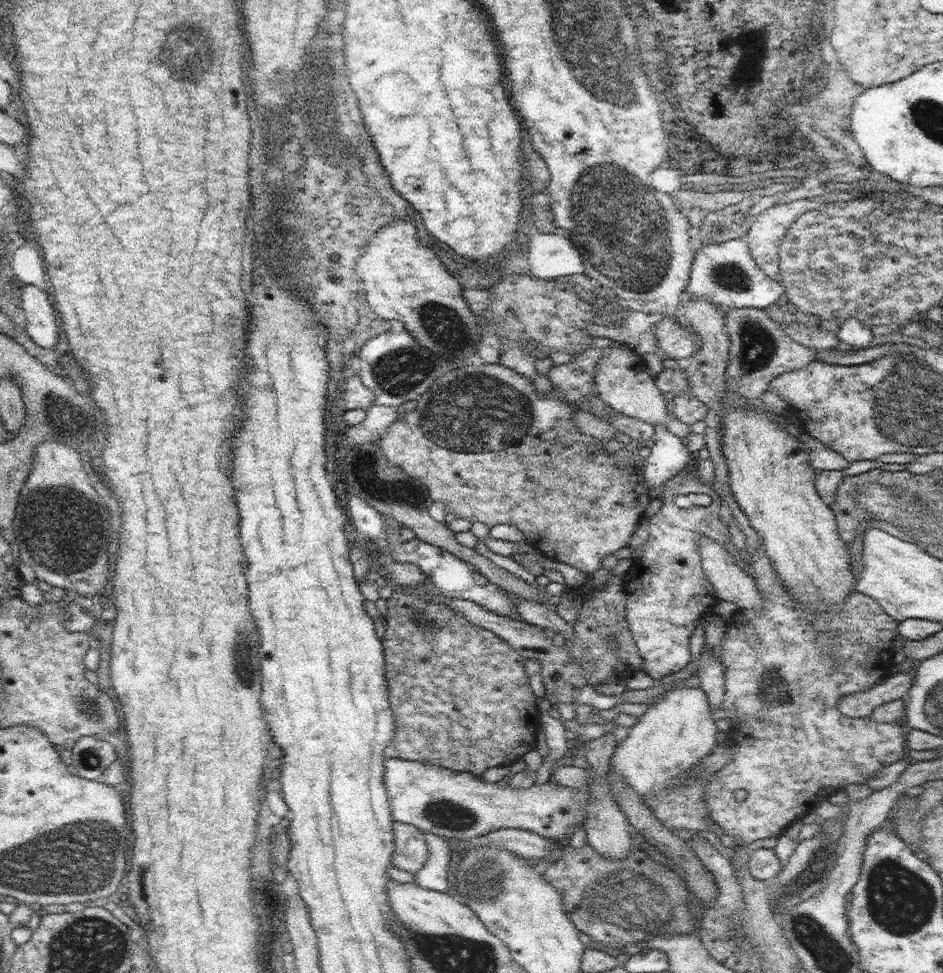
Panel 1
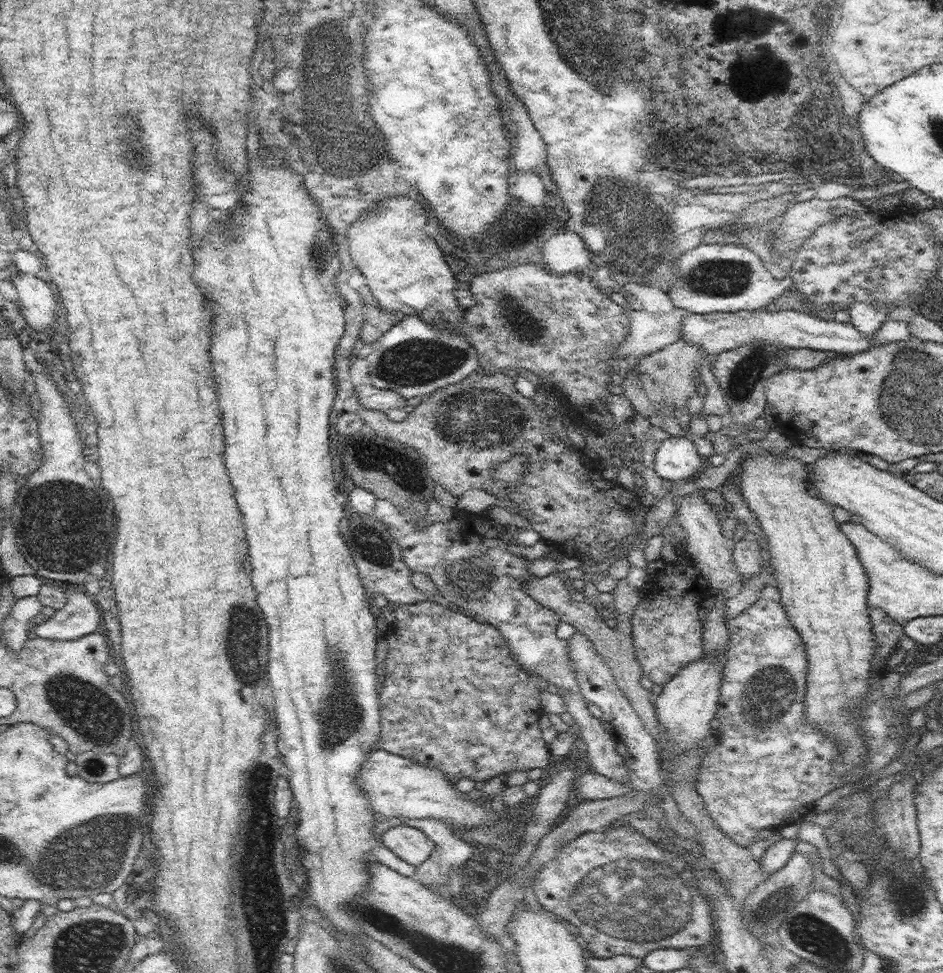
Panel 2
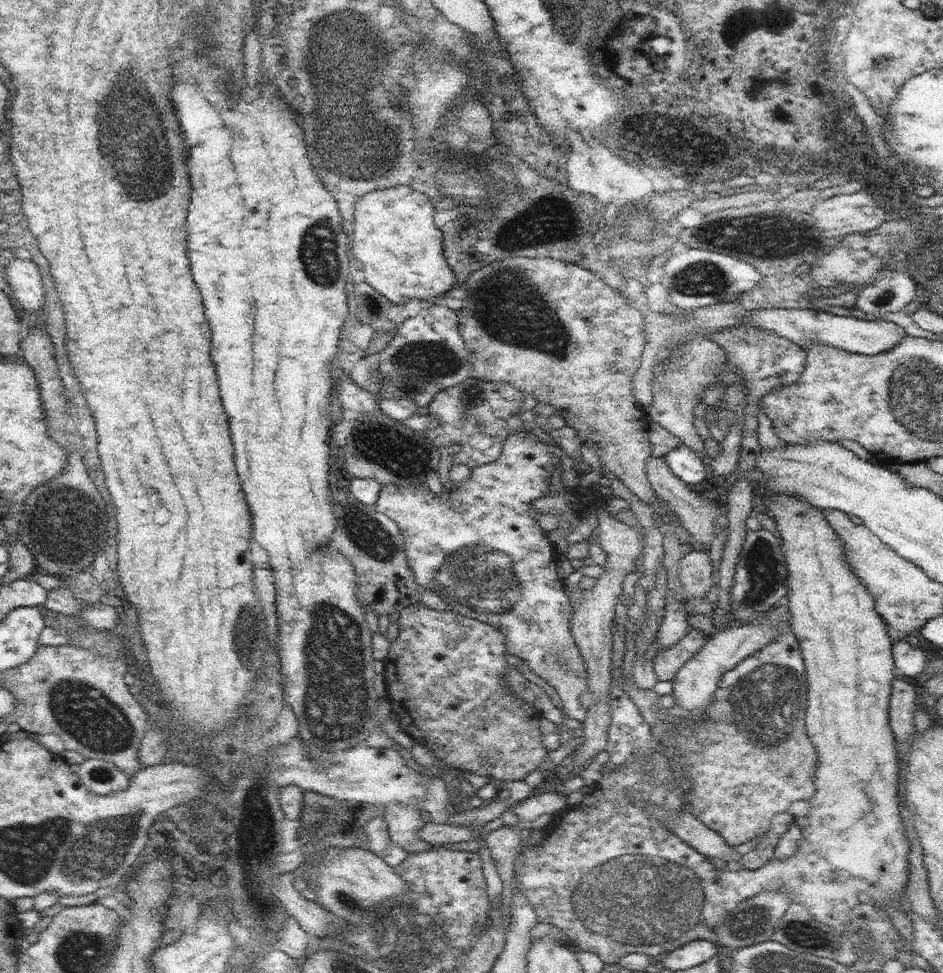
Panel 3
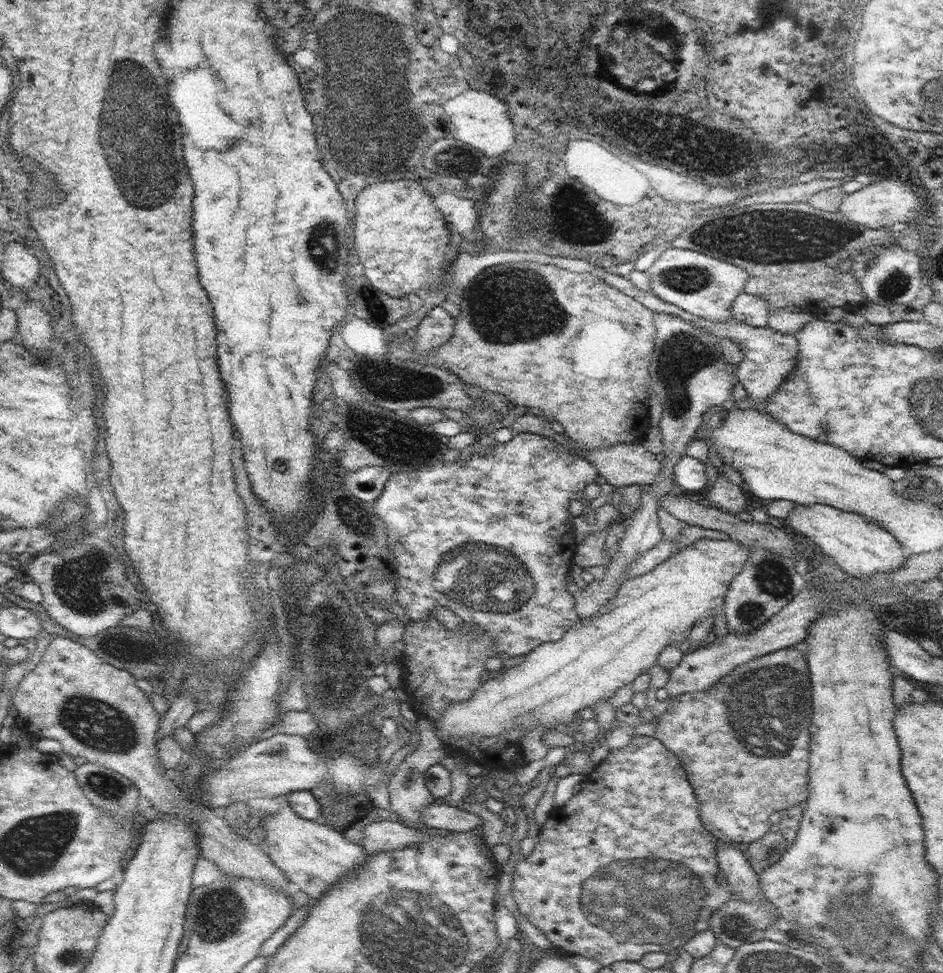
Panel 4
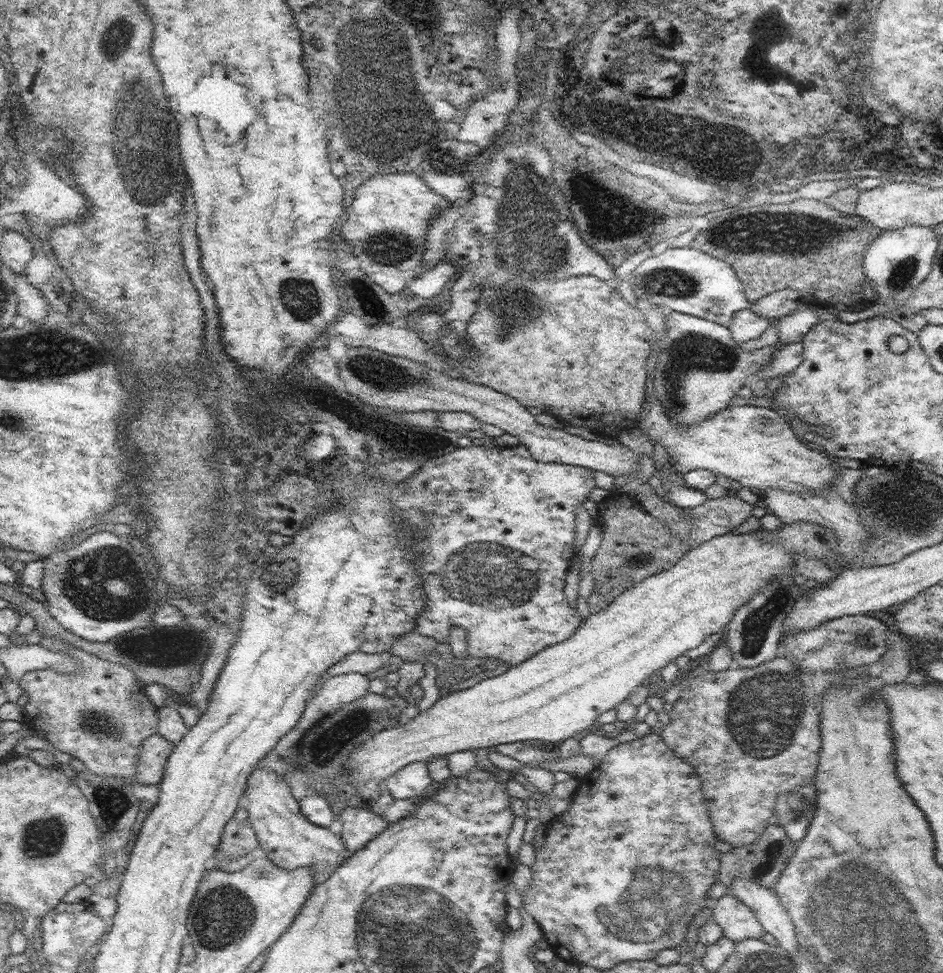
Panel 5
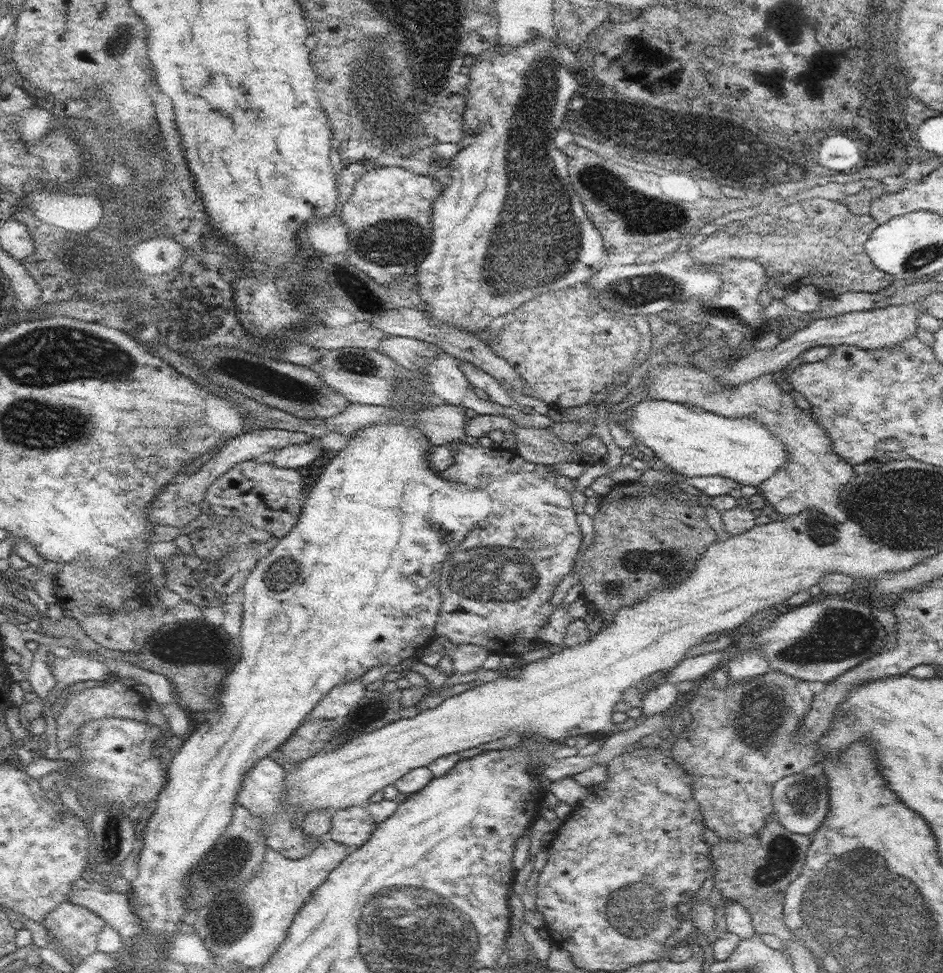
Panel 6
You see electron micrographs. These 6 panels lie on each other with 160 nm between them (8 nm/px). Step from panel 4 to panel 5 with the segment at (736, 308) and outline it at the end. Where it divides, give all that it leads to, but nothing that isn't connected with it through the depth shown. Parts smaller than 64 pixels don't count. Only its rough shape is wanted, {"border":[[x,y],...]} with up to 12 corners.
{"border":[[780,289],[750,304],[769,319],[802,305],[800,293]]}

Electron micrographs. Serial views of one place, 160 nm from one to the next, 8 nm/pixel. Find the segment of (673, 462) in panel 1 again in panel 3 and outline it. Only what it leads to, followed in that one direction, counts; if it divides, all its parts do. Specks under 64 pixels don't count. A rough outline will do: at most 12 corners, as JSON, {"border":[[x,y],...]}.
{"border":[[686,445],[665,456],[670,470],[686,485],[700,484],[708,462]]}

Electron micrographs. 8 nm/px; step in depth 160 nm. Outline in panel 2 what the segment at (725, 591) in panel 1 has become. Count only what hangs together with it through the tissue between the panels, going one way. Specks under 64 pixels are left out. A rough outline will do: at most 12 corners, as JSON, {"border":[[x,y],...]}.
{"border":[[704,494],[680,496],[685,552],[708,585],[740,581],[720,516]]}

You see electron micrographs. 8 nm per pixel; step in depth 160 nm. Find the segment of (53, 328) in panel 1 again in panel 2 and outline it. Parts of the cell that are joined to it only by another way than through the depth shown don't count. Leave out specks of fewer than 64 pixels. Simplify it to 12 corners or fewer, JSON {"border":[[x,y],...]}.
{"border":[[14,271],[20,312],[36,330],[56,318],[43,274]]}

